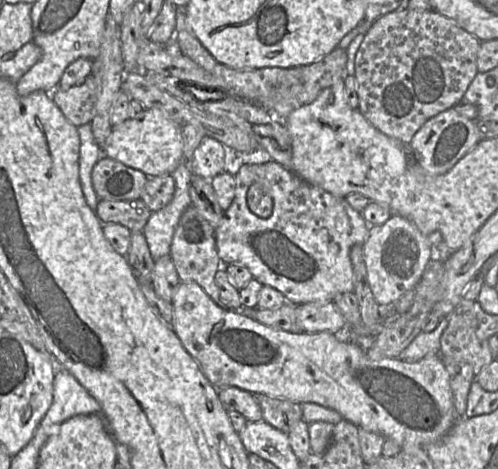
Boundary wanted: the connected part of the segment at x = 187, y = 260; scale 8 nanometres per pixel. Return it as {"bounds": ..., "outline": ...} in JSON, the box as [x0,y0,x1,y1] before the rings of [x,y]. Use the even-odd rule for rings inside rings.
{"bounds":[170,205,230,309],"outline":[[[190,205],[179,220],[173,236],[170,256],[181,282],[197,283],[219,307],[230,309],[221,299],[215,283],[216,272],[224,267],[216,248],[215,230],[194,205]]]}

